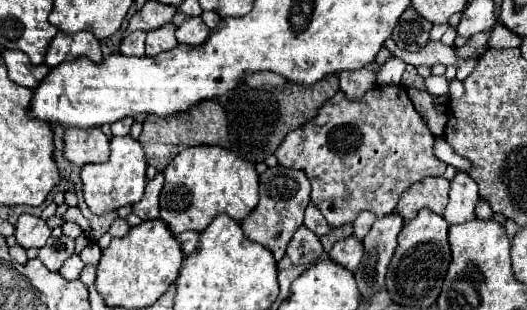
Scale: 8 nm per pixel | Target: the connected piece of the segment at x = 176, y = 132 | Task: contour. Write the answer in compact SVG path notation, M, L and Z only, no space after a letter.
M203 100L201 104L189 108L189 112L181 112L181 116L165 116L165 120L161 120L159 116L147 116L143 122L143 132L139 136L139 144L145 150L147 164L155 166L159 172L181 152L181 148L195 144L215 144L229 148L225 110L217 100Z

